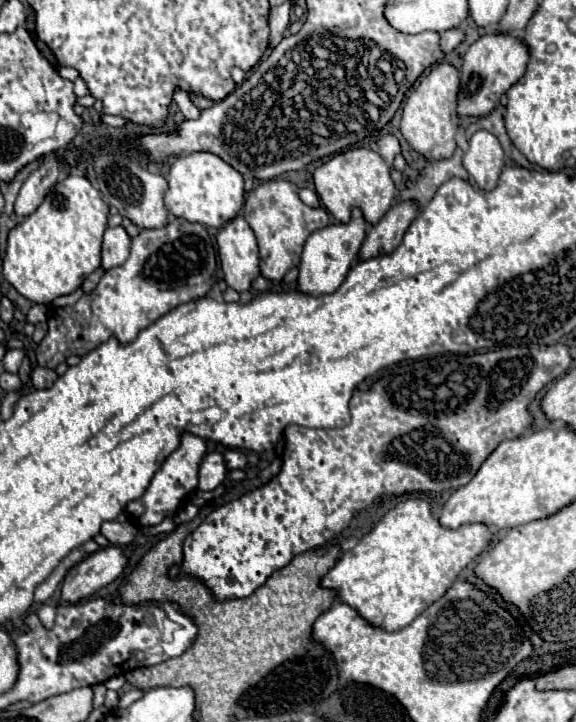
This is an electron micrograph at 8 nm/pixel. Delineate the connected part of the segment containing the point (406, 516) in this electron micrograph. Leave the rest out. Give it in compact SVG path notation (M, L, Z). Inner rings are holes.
M408 498L392 508L378 526L362 538L362 542L340 556L336 566L322 578L324 588L336 588L342 602L356 608L368 622L382 626L384 630L400 630L408 626L418 614L422 614L432 602L440 600L444 592L452 586L458 574L474 562L476 556L484 552L484 548L494 540L494 534L486 524L464 524L458 530L444 528L438 518L432 516L430 504L422 498Z

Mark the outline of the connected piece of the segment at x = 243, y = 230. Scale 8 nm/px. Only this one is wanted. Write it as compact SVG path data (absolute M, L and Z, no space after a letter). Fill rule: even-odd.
M242 214L232 218L218 232L218 254L226 284L236 292L250 290L258 270L258 246L252 228Z

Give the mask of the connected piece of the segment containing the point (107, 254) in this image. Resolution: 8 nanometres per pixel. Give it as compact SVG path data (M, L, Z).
M122 226L106 228L104 244L102 244L102 268L110 270L126 262L130 250L130 236Z

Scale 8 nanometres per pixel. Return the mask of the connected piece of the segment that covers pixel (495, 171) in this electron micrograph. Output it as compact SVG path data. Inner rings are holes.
M478 130L468 142L462 164L482 190L494 188L504 168L504 152L498 138L486 130Z

